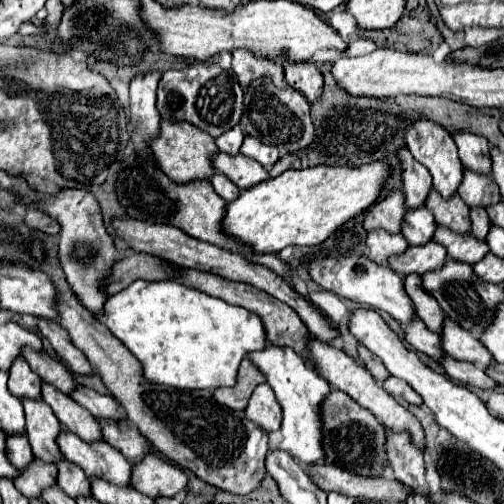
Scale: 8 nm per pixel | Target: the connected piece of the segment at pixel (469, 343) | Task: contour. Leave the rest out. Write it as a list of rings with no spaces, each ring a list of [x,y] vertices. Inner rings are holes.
[[[445,319],[443,331],[441,331],[441,343],[449,357],[473,363],[475,367],[483,367],[483,371],[495,361],[489,355],[489,351],[485,351],[485,345],[479,339],[475,339],[469,331],[461,329],[451,319]]]

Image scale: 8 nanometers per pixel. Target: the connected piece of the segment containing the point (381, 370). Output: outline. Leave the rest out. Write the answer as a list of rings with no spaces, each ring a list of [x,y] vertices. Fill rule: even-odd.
[[[363,345],[357,347],[357,353],[359,353],[359,359],[361,359],[361,363],[365,365],[365,369],[367,369],[377,381],[383,381],[385,377],[389,377],[389,371],[387,371],[385,365],[381,363],[381,359],[377,359],[375,355],[371,355]]]

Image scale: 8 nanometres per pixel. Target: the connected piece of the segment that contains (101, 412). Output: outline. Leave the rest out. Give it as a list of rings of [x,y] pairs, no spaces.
[[[79,387],[73,391],[73,399],[85,407],[91,415],[95,415],[97,419],[105,419],[105,421],[123,421],[121,413],[119,413],[119,403],[111,397],[111,395],[99,395],[93,389],[87,387]]]

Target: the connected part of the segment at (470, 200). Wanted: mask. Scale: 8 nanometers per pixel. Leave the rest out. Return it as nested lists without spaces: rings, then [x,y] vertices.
[[[465,169],[463,183],[459,187],[459,197],[469,207],[489,207],[493,203],[501,203],[501,191],[491,175],[477,175]]]

